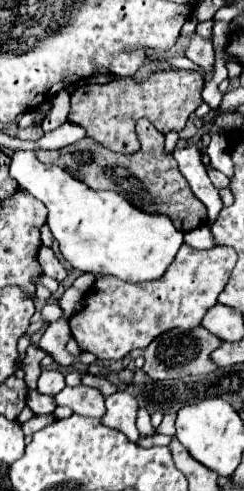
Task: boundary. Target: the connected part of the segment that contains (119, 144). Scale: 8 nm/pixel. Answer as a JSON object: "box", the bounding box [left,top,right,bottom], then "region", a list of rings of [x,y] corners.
{"box":[69,70,205,154],"region":[[[167,70],[155,72],[145,82],[137,84],[129,78],[109,84],[83,84],[71,92],[69,122],[79,124],[87,130],[87,136],[103,144],[111,152],[131,154],[133,150],[133,124],[139,118],[147,118],[159,132],[181,130],[191,112],[203,104],[201,92],[205,78],[193,70]]]}

